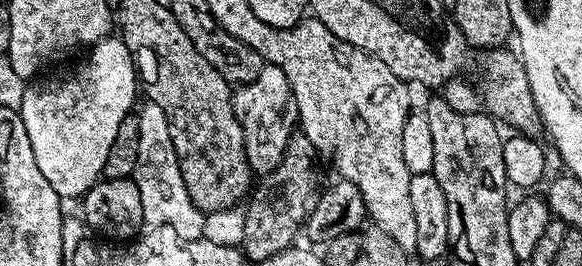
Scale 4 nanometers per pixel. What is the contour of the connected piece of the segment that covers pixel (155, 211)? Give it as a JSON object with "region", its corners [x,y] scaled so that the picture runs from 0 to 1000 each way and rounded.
{"region":[[[254,383],[244,391],[244,406],[239,406],[239,609],[225,669],[239,699],[239,729],[246,744],[249,842],[263,865],[280,853],[297,857],[301,880],[316,902],[347,898],[349,801],[335,759],[328,759],[328,729],[321,729],[301,549],[294,534],[287,429],[280,429],[271,391]]]}

